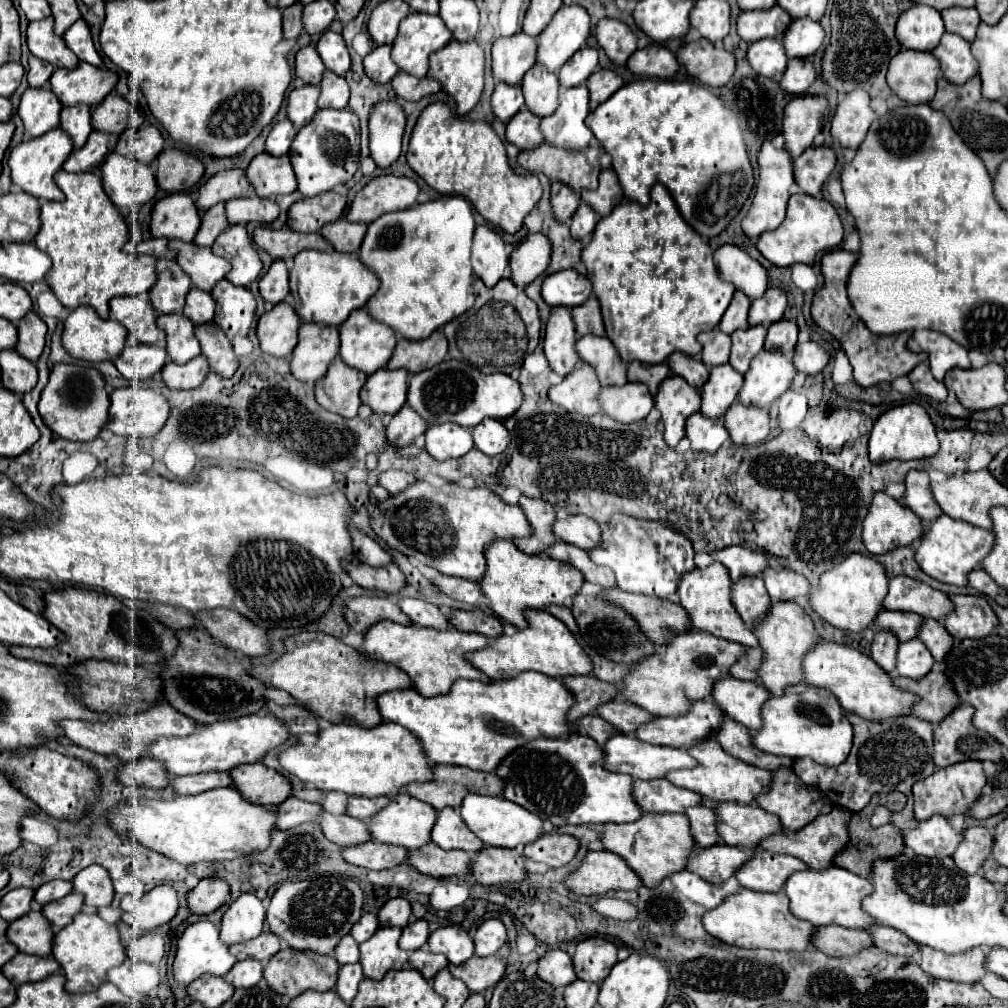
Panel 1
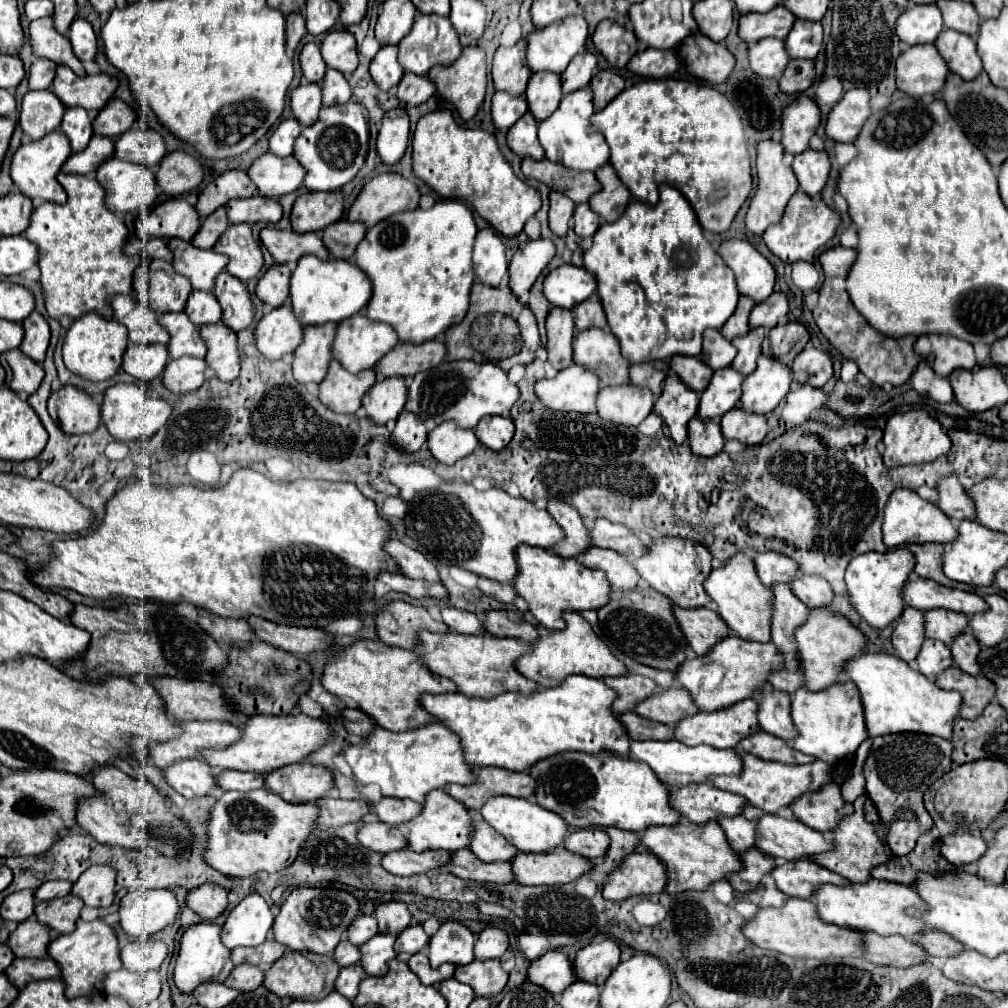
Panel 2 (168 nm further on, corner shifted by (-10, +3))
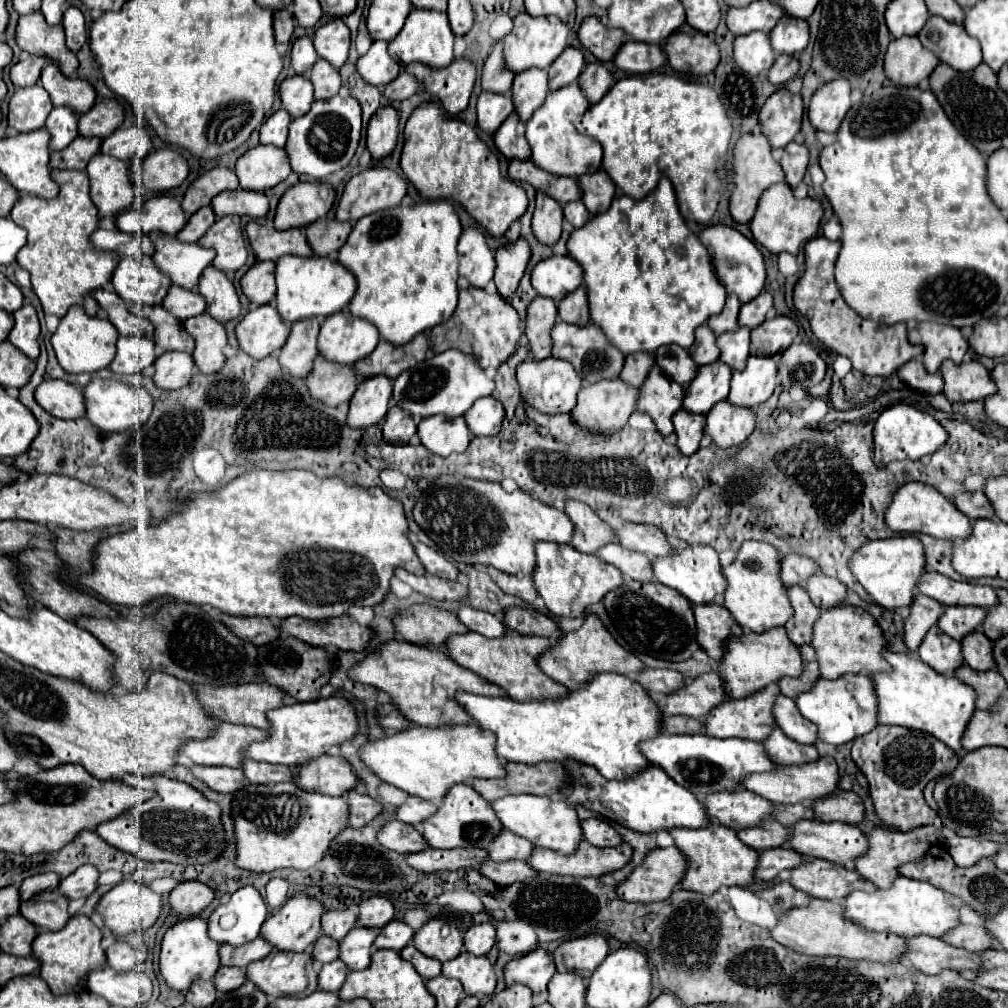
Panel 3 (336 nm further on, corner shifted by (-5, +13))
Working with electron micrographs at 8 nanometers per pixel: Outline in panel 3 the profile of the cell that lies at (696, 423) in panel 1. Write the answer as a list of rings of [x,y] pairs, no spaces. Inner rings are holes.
[[[679,410],[673,416],[673,426],[675,426],[675,436],[677,436],[675,446],[679,448],[679,452],[683,452],[685,456],[691,456],[693,452],[697,452],[701,446],[701,438],[703,438],[705,416]]]

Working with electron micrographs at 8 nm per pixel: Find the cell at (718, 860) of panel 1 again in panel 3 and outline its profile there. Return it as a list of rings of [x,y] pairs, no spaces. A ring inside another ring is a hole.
[[[773,848],[759,852],[759,866],[757,866],[757,878],[759,880],[775,880],[781,870],[793,870],[803,864],[803,856],[799,852],[793,852],[791,848]]]

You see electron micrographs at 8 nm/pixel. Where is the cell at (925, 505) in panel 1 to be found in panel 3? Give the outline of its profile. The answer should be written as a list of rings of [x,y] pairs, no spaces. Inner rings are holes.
[[[965,492],[965,494],[959,494],[959,496],[953,498],[953,502],[971,520],[995,518],[993,516],[993,504],[989,504],[989,498],[983,492]]]

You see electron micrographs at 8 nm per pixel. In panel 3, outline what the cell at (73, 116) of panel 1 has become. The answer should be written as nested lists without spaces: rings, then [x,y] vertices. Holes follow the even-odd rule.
[[[67,106],[53,108],[45,122],[45,130],[51,136],[49,140],[51,150],[61,150],[73,138],[77,138],[77,114],[73,114],[73,110]]]

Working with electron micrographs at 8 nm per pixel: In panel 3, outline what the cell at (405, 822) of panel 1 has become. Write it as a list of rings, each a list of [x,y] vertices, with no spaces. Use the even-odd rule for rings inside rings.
[[[457,784],[445,796],[445,804],[437,810],[435,816],[427,818],[421,824],[421,832],[425,840],[433,848],[489,848],[493,836],[503,830],[503,824],[493,814],[491,802],[481,798],[481,794],[469,784]]]

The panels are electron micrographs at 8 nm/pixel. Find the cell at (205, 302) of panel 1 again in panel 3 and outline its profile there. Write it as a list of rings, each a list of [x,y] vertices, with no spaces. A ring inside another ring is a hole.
[[[171,286],[161,306],[171,312],[177,320],[187,320],[189,316],[199,316],[205,312],[205,298],[197,292],[183,290],[179,286]]]

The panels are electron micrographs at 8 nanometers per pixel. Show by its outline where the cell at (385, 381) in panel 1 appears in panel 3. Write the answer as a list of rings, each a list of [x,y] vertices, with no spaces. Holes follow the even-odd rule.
[[[373,376],[359,384],[357,392],[353,394],[351,406],[349,406],[349,426],[351,428],[367,428],[373,424],[379,424],[387,410],[391,400],[391,380],[385,376]]]

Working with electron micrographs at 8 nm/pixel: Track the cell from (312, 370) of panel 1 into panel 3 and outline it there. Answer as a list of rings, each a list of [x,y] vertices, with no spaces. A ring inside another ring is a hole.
[[[319,318],[299,320],[291,326],[289,338],[281,348],[279,364],[285,368],[291,376],[305,378],[311,368],[313,360],[317,356],[317,334],[319,334]]]

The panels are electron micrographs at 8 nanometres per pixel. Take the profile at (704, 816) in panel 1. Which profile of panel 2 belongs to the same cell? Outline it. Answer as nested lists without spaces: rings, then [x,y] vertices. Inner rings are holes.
[[[744,816],[736,818],[720,818],[718,824],[722,826],[732,850],[736,854],[742,854],[754,846],[754,822],[746,820]]]

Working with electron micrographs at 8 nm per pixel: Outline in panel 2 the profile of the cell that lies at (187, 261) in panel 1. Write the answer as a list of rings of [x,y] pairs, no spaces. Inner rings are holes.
[[[170,238],[168,248],[174,252],[174,270],[186,276],[196,290],[214,290],[214,278],[226,268],[228,258],[214,250],[202,250],[192,246],[192,242],[182,242],[180,238]]]

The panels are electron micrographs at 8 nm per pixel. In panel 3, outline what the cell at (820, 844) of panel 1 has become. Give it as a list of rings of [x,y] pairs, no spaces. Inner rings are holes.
[[[921,826],[909,832],[897,832],[897,830],[873,830],[867,834],[869,838],[869,852],[867,856],[861,856],[855,860],[855,870],[861,872],[861,876],[869,882],[873,882],[879,888],[891,888],[893,880],[899,876],[897,868],[905,862],[917,862],[923,860],[929,852],[929,848],[937,842],[941,842],[939,838],[939,830],[935,826]]]

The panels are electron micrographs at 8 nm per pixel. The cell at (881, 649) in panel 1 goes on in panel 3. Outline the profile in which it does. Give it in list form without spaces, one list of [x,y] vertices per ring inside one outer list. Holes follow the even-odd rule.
[[[915,594],[911,604],[911,614],[905,620],[905,634],[903,634],[909,650],[919,648],[921,640],[925,638],[925,632],[929,632],[929,628],[937,624],[941,614],[943,614],[943,606],[937,600],[925,594]]]

